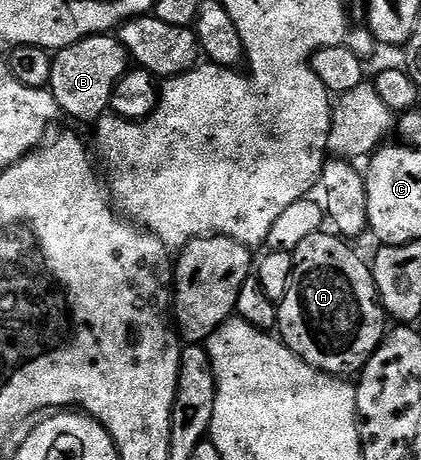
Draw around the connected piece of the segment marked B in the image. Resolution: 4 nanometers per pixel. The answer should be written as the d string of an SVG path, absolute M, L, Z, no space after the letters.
M110 33L90 35L54 55L48 90L58 102L59 112L63 116L71 115L82 123L93 124L110 111L112 93L127 70L126 46L121 41Z

